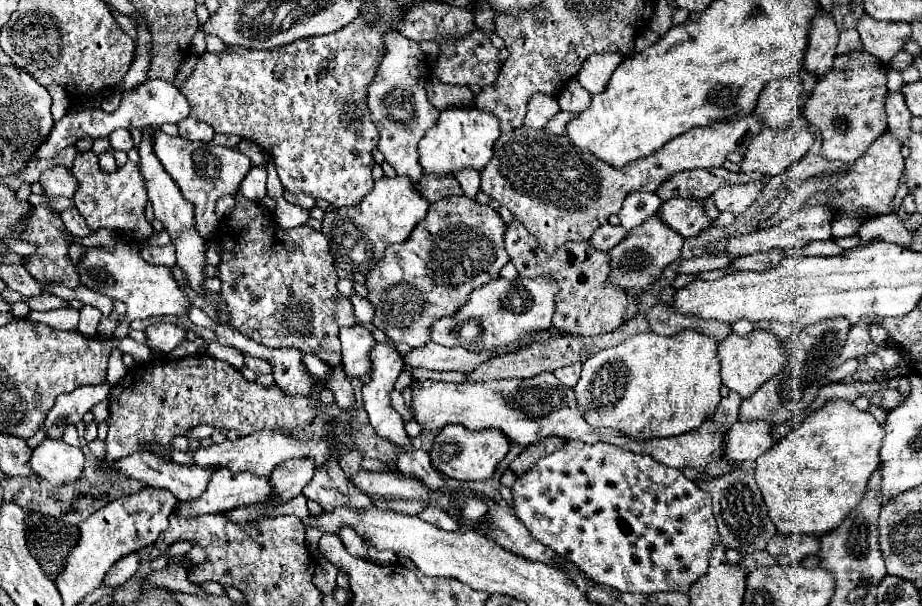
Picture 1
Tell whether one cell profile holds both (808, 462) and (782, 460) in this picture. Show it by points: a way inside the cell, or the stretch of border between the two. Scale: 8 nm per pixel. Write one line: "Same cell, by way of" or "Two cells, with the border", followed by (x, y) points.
Same cell, by way of (795, 459)

